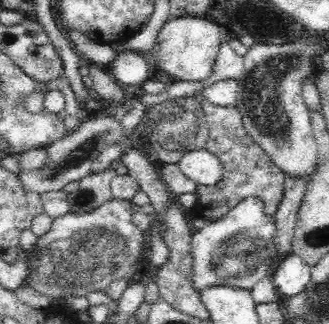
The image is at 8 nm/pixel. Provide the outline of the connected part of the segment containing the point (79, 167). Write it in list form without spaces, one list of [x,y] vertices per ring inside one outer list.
[[[109,115],[82,117],[78,131],[72,131],[63,139],[49,143],[44,148],[47,160],[40,169],[21,170],[17,174],[19,184],[26,191],[42,194],[49,191],[60,191],[70,181],[79,181],[82,177],[90,175],[92,161],[108,146],[120,144],[125,139],[123,127],[119,122]]]

